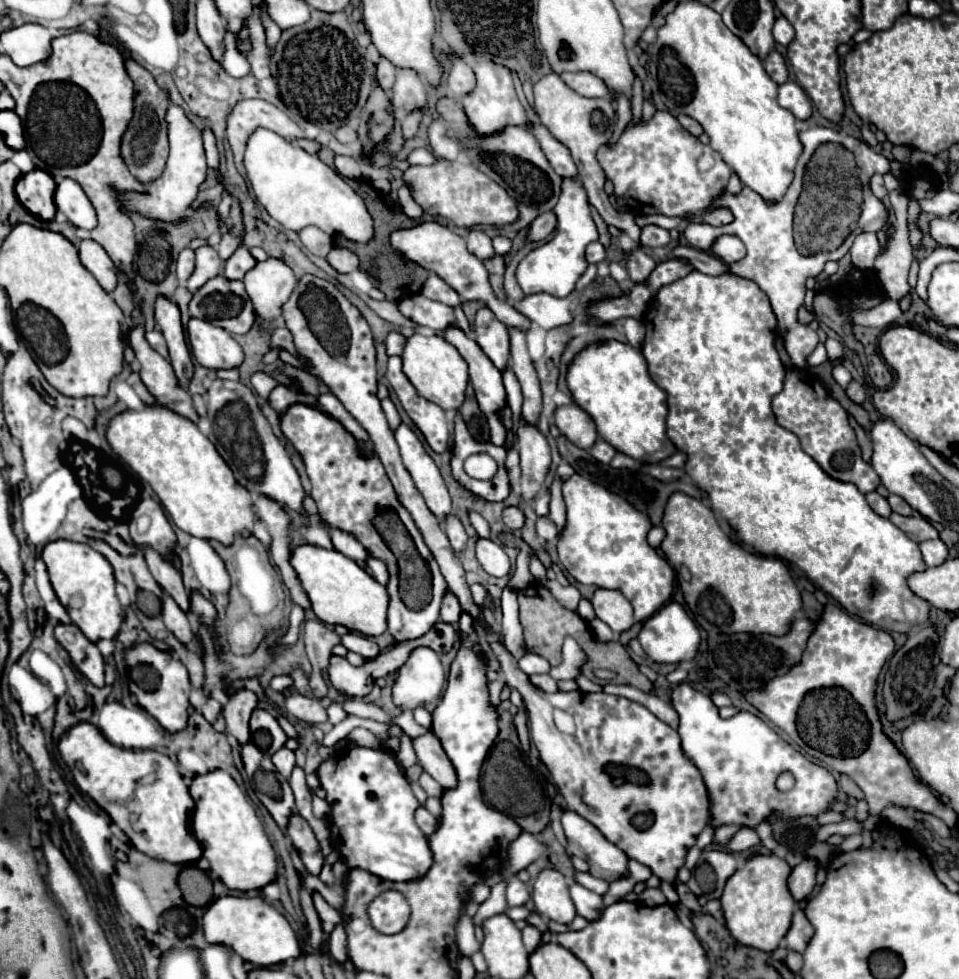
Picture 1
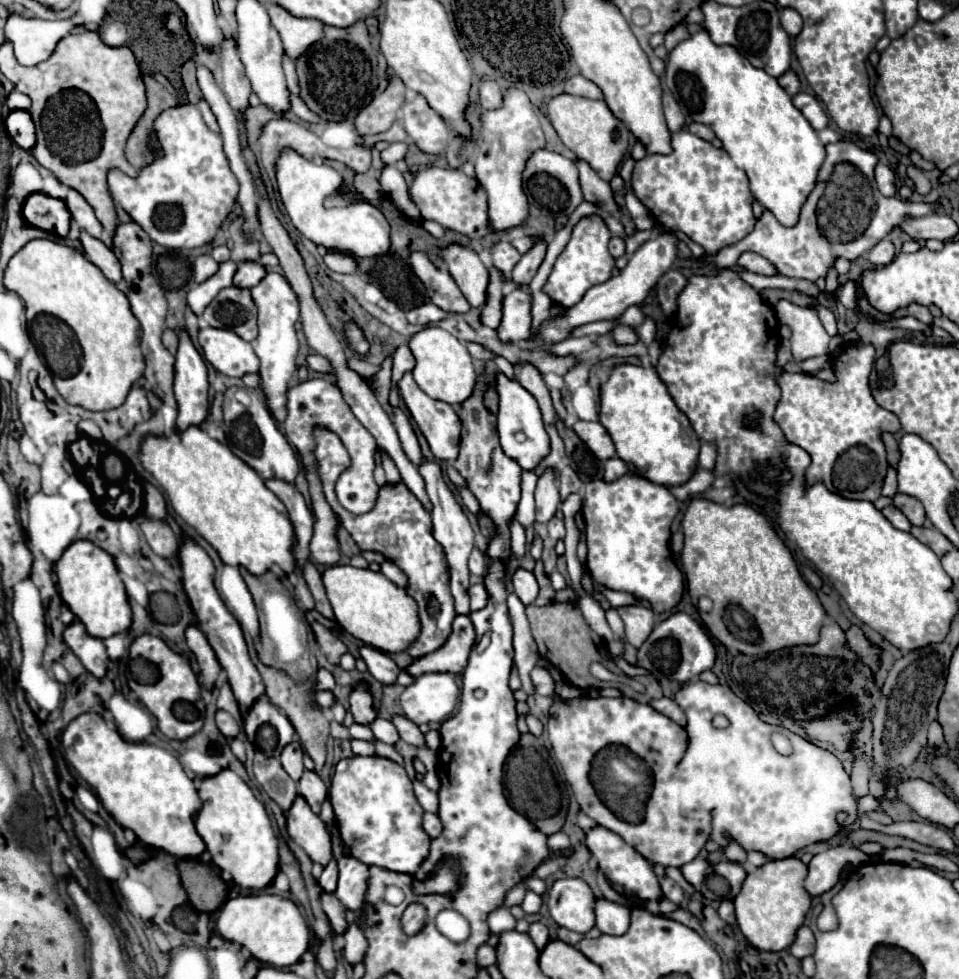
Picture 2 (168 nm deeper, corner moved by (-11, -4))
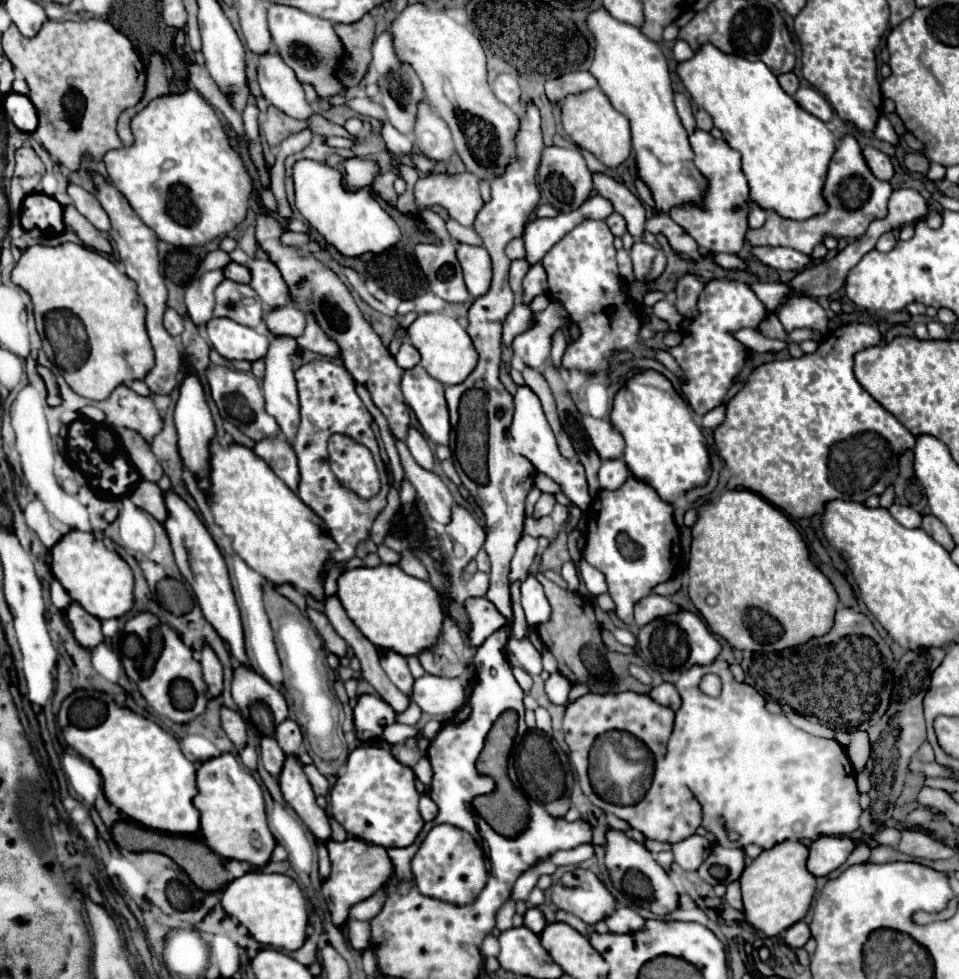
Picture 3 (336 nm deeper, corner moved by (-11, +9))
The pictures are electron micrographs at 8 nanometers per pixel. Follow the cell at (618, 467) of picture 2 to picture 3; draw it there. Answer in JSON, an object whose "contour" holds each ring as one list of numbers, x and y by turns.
{"contour":[[610,458,610,460,604,460,602,466,600,466,600,472,598,472,598,478,600,478,600,488,606,488,606,490,616,490,622,486,624,478,628,478,630,472,628,472,628,466,624,464,622,458]]}

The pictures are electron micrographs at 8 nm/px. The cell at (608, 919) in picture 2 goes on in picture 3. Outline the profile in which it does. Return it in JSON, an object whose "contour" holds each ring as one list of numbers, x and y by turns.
{"contour":[[618,906,604,922,610,928,610,932,616,932,616,934,636,932,640,930,640,926,644,926,644,918,628,906]]}

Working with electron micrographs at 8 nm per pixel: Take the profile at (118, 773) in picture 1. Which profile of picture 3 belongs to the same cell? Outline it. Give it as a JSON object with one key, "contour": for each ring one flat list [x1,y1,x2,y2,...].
{"contour":[[76,690,62,702,58,712,58,724,62,736,70,748,74,748,82,758,86,758,104,780,106,800,120,808,132,820,144,824,150,830,160,830,168,834,198,834,200,832,200,814,194,808,192,800,198,794,196,773,202,762,190,762,174,736,164,732,156,722,146,720,144,716,132,712,130,708,118,706,110,694,96,690]]}

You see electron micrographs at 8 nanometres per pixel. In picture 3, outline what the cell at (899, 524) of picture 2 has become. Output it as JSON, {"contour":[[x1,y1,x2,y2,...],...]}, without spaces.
{"contour":[[892,504,890,508,890,514,906,528,918,528,920,526,920,514,916,510,912,510,910,506,900,506,900,504]]}

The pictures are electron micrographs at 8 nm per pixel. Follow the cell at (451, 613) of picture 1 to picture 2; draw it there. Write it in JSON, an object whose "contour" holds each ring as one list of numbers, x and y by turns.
{"contour":[[424,459,422,465,418,467,418,471,426,481,426,491,428,491,428,497,432,501,432,505,434,505,434,509,432,509,434,539,442,545,448,567,450,567,450,591,452,591,452,597,456,601,456,613,470,613,470,603,468,603,468,587,470,587,470,583,468,583,468,579,470,579,468,555,472,553,472,547,474,547,474,531,472,531,472,527,468,523,468,517,464,515,462,507,458,505,458,501,454,499,454,495,446,487,446,483,442,479,442,469,436,463,430,463,430,461]]}

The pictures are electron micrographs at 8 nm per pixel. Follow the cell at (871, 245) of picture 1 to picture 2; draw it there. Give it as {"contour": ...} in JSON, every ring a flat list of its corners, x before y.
{"contour":[[882,239,868,251,868,261,872,265,888,265,894,259,894,245,890,239]]}

